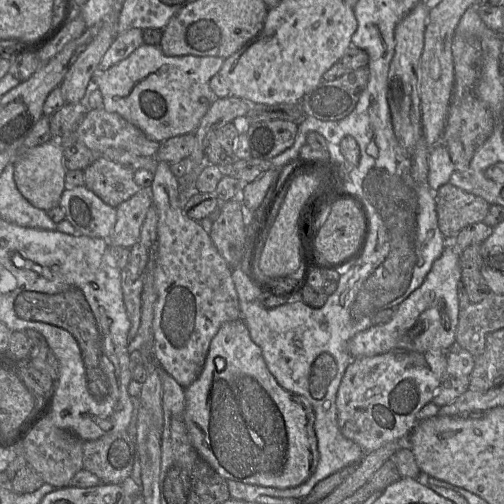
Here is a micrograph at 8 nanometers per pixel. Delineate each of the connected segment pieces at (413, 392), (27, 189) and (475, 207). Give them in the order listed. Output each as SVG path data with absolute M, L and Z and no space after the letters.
M407 349L352 359L340 383L337 421L341 433L366 453L409 438L417 413L432 401L447 367L447 352L415 352Z
M58 139L35 146L17 155L14 163L14 181L20 193L34 207L48 211L58 205L65 190L66 168L63 164L63 145Z
M450 183L436 192L438 224L447 240L453 240L466 227L483 222L490 204Z

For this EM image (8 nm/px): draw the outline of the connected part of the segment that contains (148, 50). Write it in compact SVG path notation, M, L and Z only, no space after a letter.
M144 43L124 60L103 72L98 72L92 79L92 86L97 86L102 94L103 109L109 113L119 114L150 139L162 143L171 137L195 133L201 119L218 99L211 90L209 82L219 73L223 63L222 57L168 56L159 46Z

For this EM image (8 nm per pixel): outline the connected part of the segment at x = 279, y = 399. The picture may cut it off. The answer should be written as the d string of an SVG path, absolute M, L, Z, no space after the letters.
M242 318L220 327L199 376L185 388L185 401L184 421L193 447L226 480L285 489L302 484L315 472L319 451L313 407L304 396L286 390L277 382Z

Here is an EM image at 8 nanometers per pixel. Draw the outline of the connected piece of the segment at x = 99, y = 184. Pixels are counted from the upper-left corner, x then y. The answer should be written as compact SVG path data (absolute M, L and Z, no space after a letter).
M98 155L83 171L85 186L104 203L116 208L141 189L134 181L134 171Z

